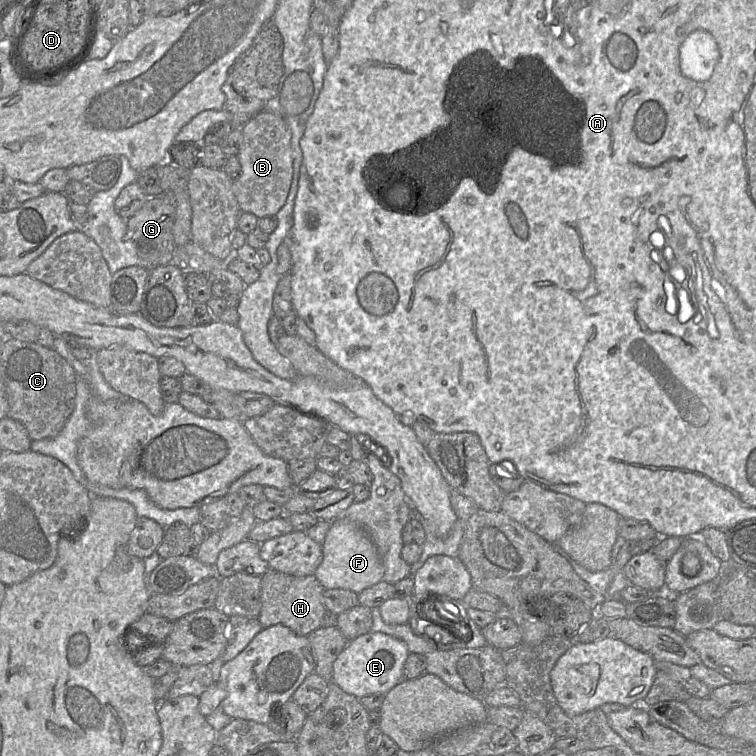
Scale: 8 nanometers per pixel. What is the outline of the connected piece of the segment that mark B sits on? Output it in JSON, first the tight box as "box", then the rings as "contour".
{"box":[233,110,293,218],"contour":[[[262,110],[249,119],[241,128],[242,143],[237,154],[241,164],[241,173],[233,179],[233,192],[242,211],[254,214],[258,218],[276,216],[287,200],[293,175],[291,132],[280,114]]]}

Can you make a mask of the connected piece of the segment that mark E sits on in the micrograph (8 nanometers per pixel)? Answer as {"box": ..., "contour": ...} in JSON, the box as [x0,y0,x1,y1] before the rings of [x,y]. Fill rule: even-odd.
{"box":[331,631,409,699],"contour":[[[371,631],[348,642],[333,663],[331,682],[358,699],[374,693],[385,695],[402,680],[408,680],[403,679],[403,670],[409,654],[403,641]]]}

